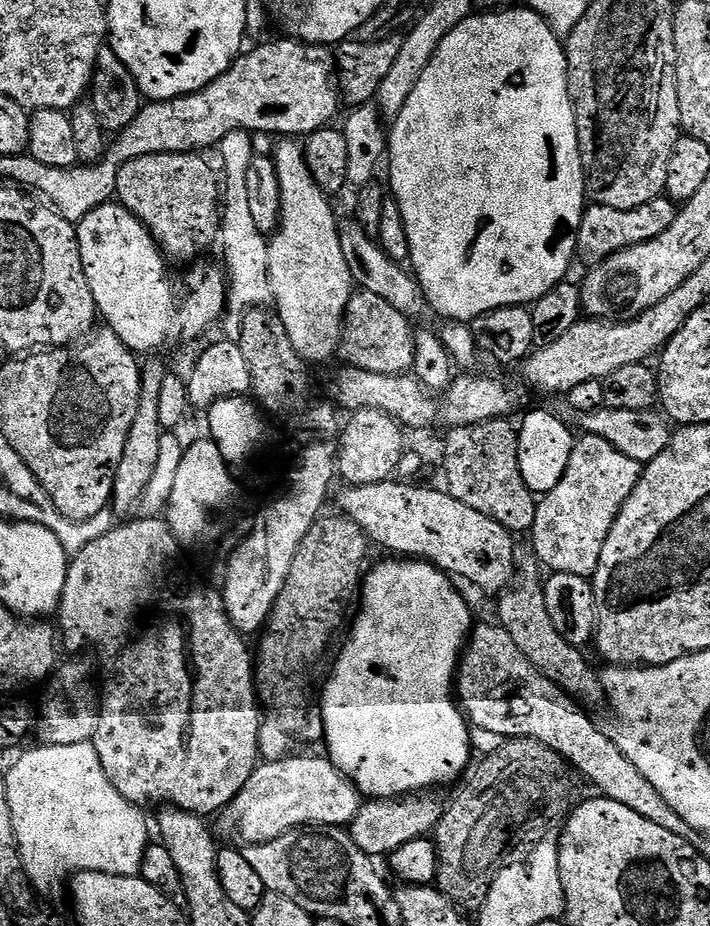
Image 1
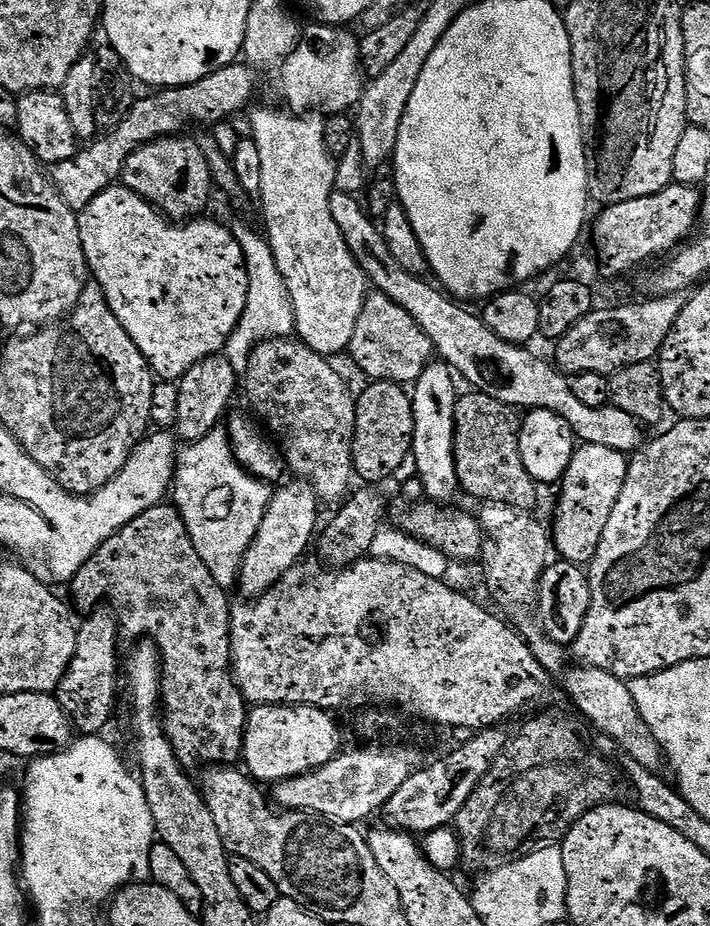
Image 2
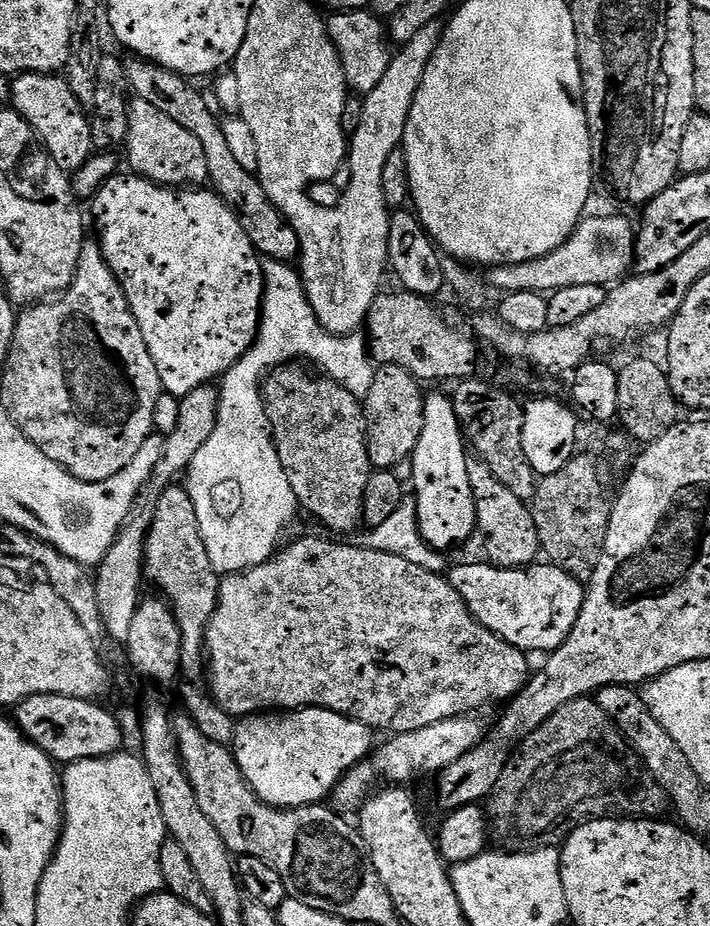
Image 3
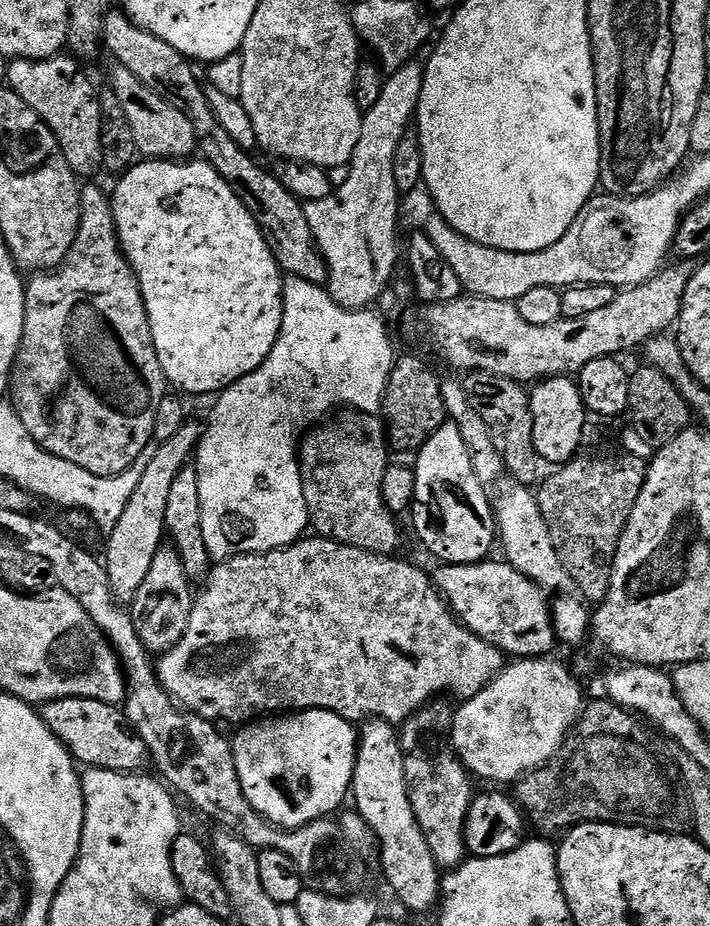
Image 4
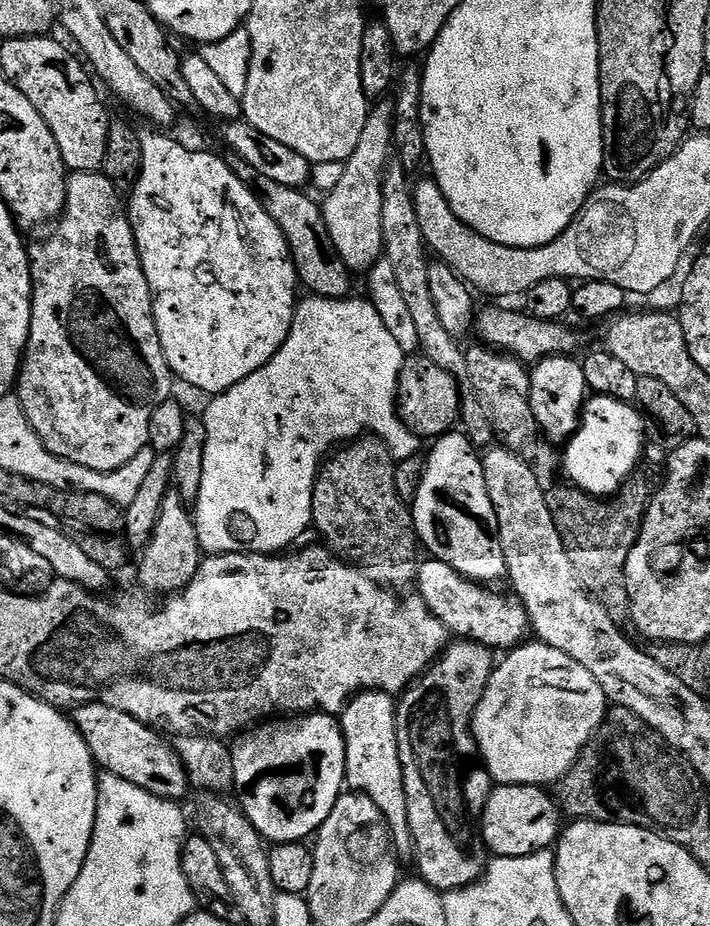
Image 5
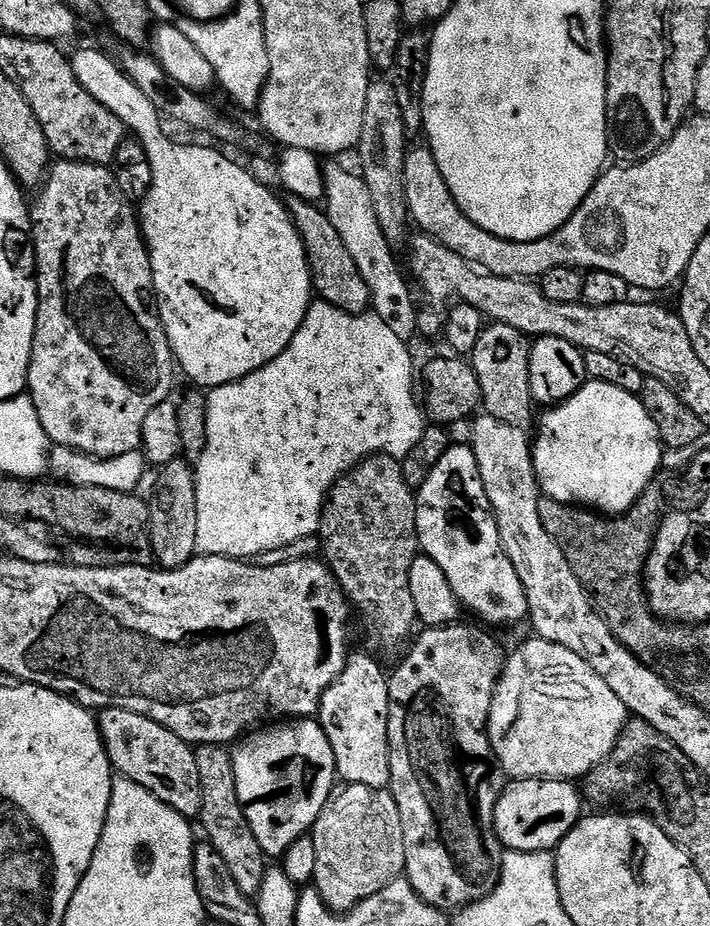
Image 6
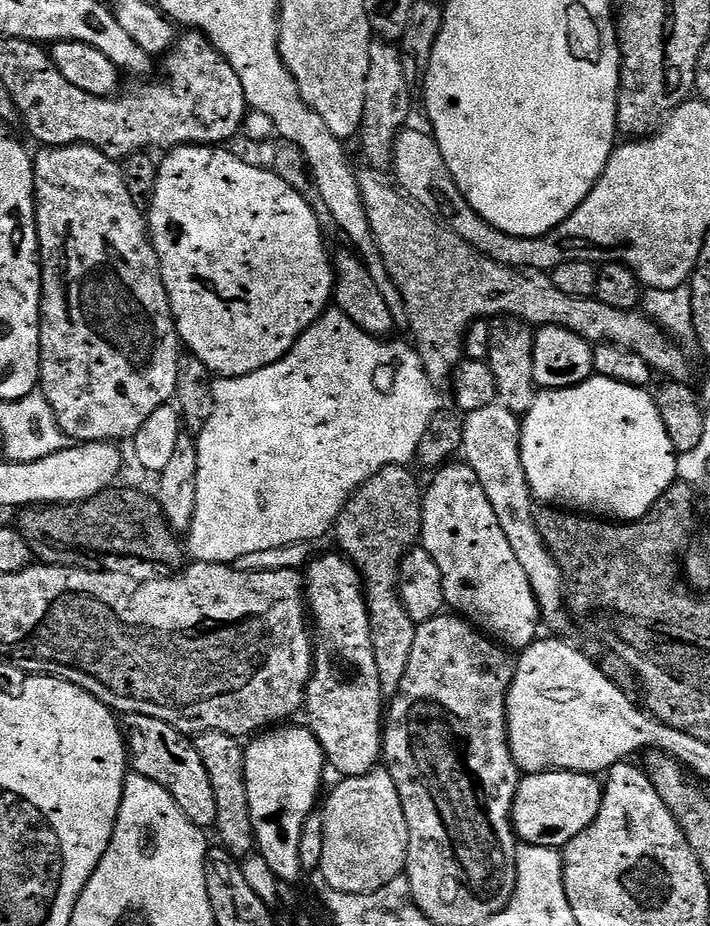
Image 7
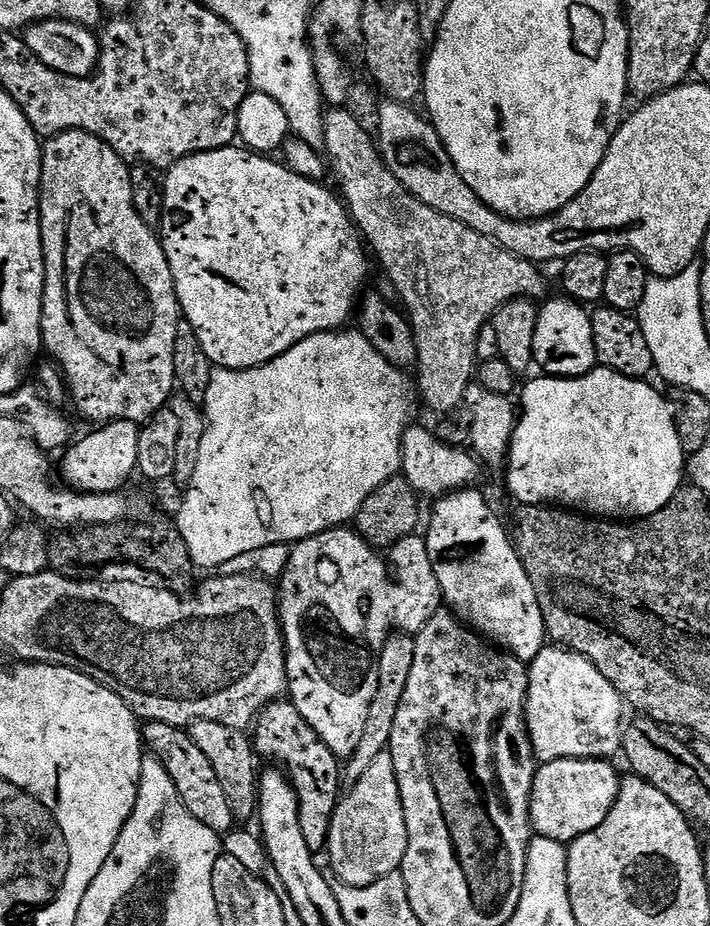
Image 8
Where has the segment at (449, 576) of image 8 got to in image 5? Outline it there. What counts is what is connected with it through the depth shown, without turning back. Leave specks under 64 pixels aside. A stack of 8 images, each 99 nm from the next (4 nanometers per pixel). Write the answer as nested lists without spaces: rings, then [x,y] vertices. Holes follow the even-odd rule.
[[[453,430],[444,433],[435,441],[432,453],[427,453],[424,462],[422,482],[418,486],[418,494],[411,501],[412,522],[416,526],[416,534],[421,545],[429,548],[431,555],[437,560],[446,562],[446,566],[454,566],[458,574],[476,580],[479,584],[495,585],[495,580],[503,581],[508,575],[506,558],[500,549],[498,536],[498,518],[494,514],[494,506],[488,497],[488,487],[484,477],[484,461],[475,444],[463,431]]]

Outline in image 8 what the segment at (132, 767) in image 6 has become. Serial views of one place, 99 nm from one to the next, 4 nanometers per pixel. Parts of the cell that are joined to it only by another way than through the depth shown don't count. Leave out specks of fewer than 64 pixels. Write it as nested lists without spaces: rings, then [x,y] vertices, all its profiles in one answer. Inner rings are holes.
[[[153,720],[143,725],[142,739],[147,751],[156,756],[162,766],[166,766],[166,774],[170,774],[184,808],[190,810],[190,814],[194,814],[198,822],[210,826],[210,830],[221,834],[232,831],[234,821],[230,814],[230,805],[226,802],[226,793],[218,783],[218,777],[214,775],[214,766],[210,766],[210,758],[206,758],[206,754],[202,754],[198,746],[194,746],[187,731]]]

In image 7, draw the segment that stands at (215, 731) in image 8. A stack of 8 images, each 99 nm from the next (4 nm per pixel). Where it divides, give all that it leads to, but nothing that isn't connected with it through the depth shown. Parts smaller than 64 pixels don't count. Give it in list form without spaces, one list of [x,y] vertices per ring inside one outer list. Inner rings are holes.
[[[221,732],[199,733],[194,743],[198,754],[202,754],[202,766],[206,766],[206,774],[210,774],[210,786],[214,786],[214,802],[218,805],[215,835],[220,835],[219,843],[233,856],[247,858],[253,855],[256,848],[256,835],[246,794],[245,745],[237,737]]]

